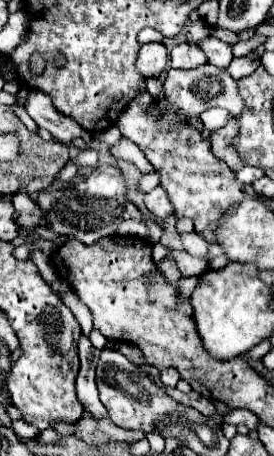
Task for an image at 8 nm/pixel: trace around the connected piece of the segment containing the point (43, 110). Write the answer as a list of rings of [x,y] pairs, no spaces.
[[[30,91],[28,93],[26,111],[36,121],[36,125],[40,129],[50,131],[52,137],[60,143],[70,145],[76,137],[84,139],[86,143],[90,143],[90,139],[92,139],[92,135],[86,129],[82,129],[78,123],[74,123],[74,119],[56,111],[54,105],[50,103],[50,97],[42,95],[40,91]]]

